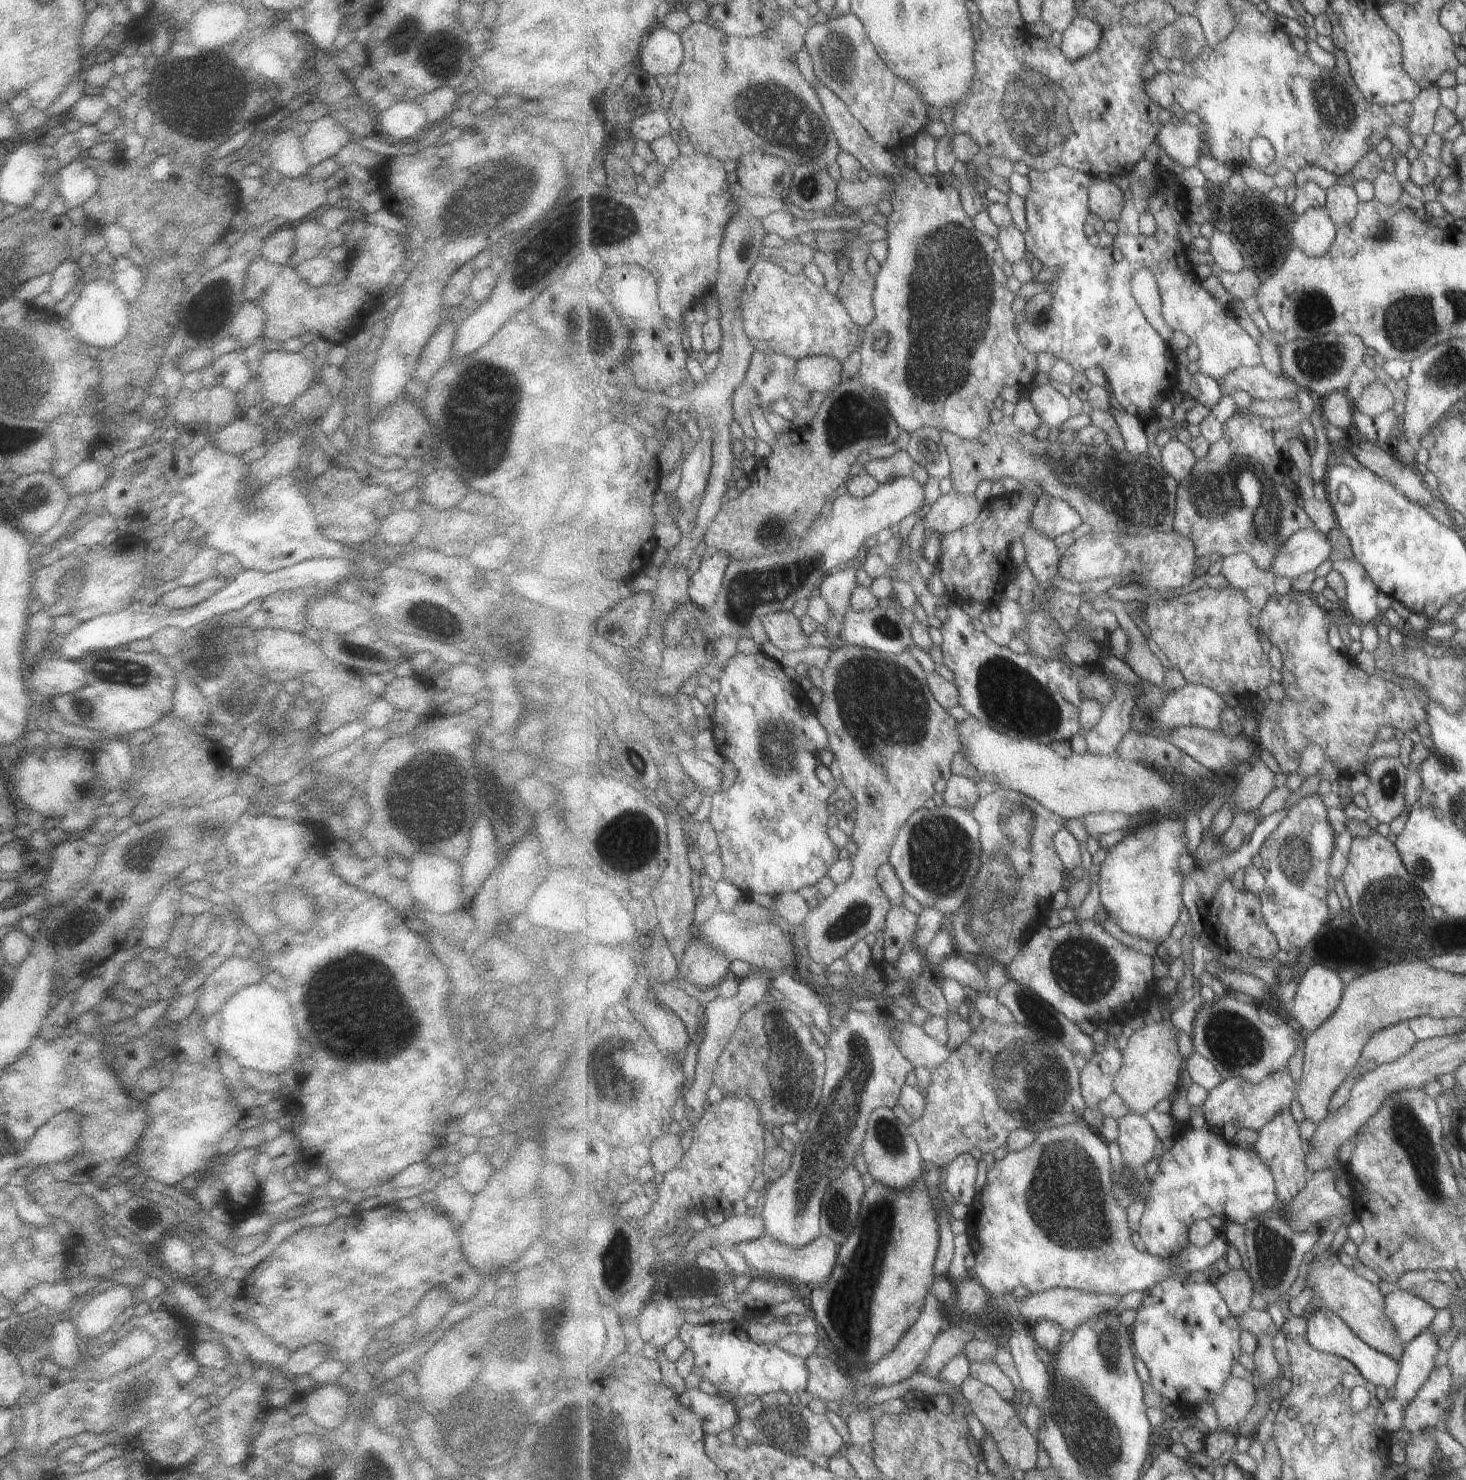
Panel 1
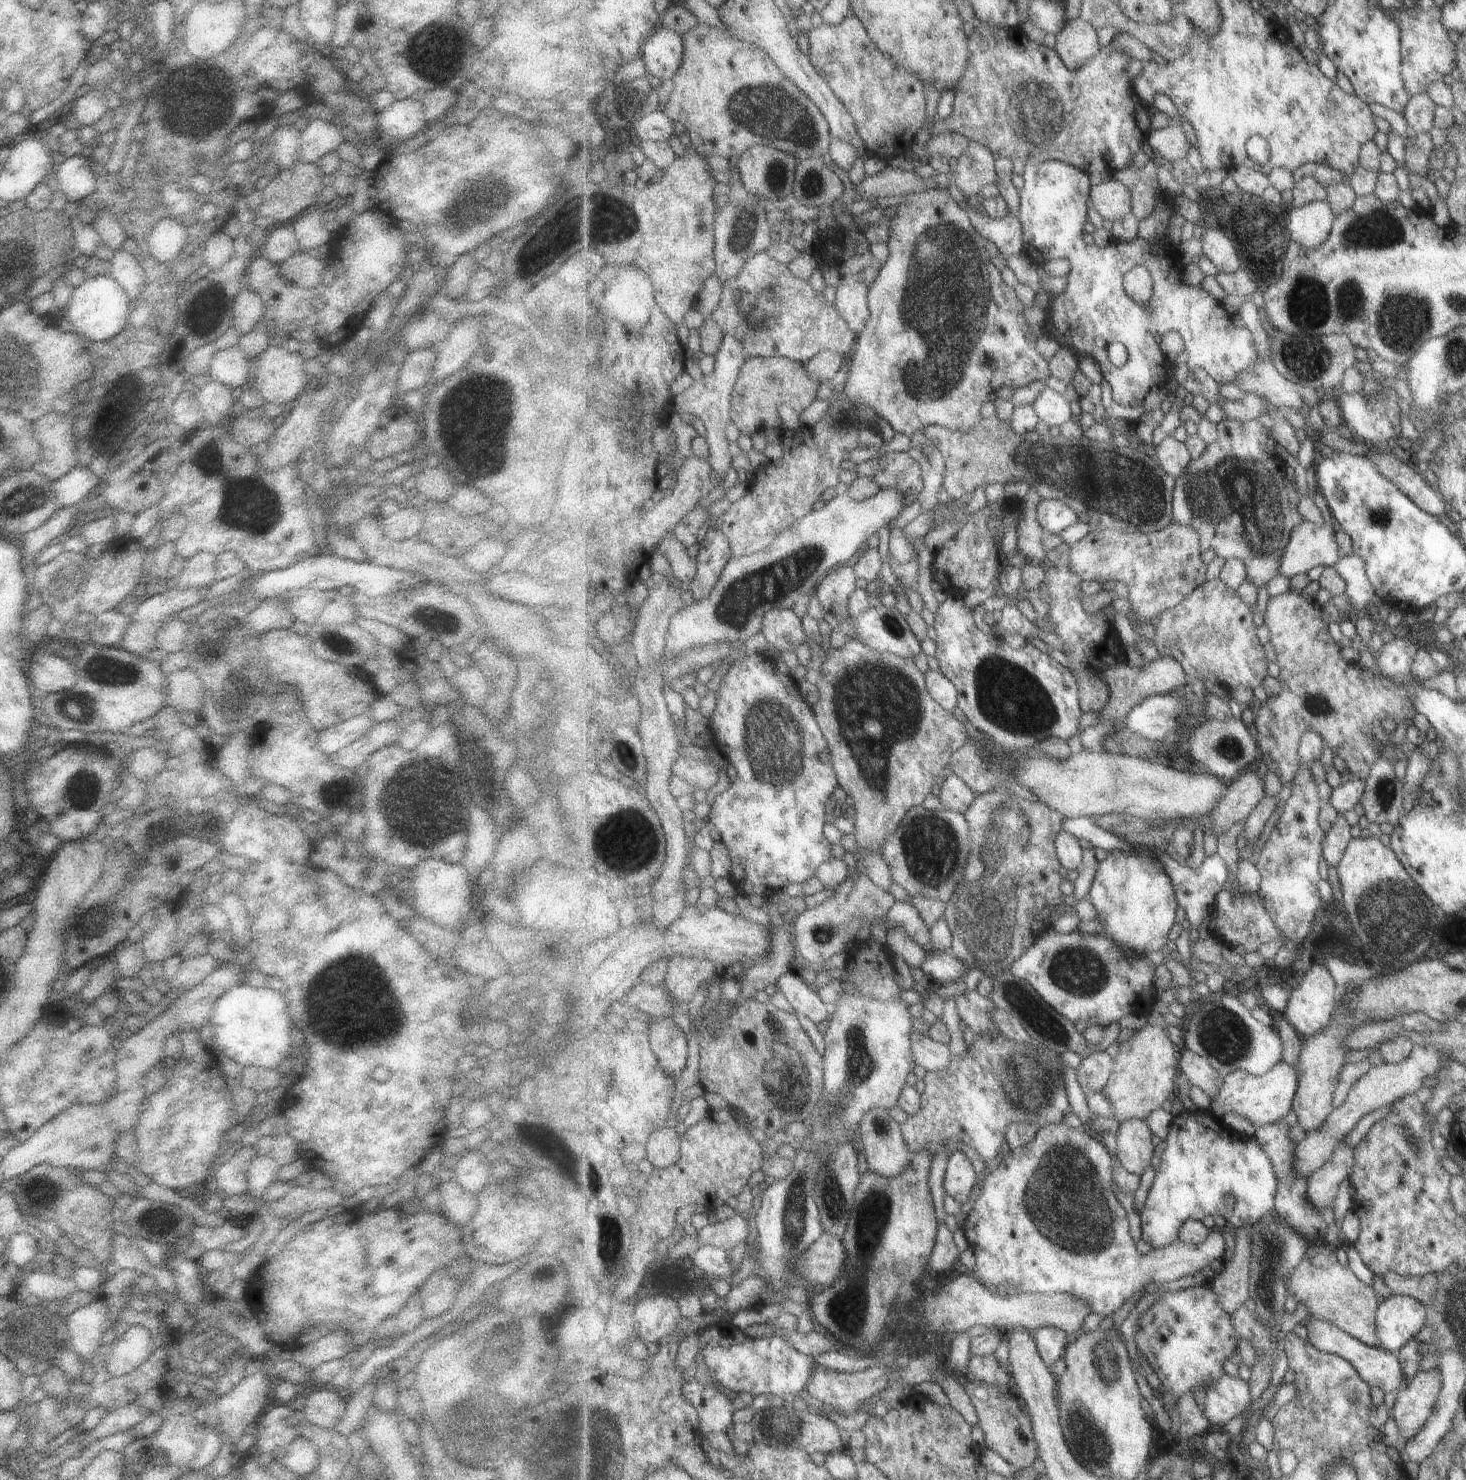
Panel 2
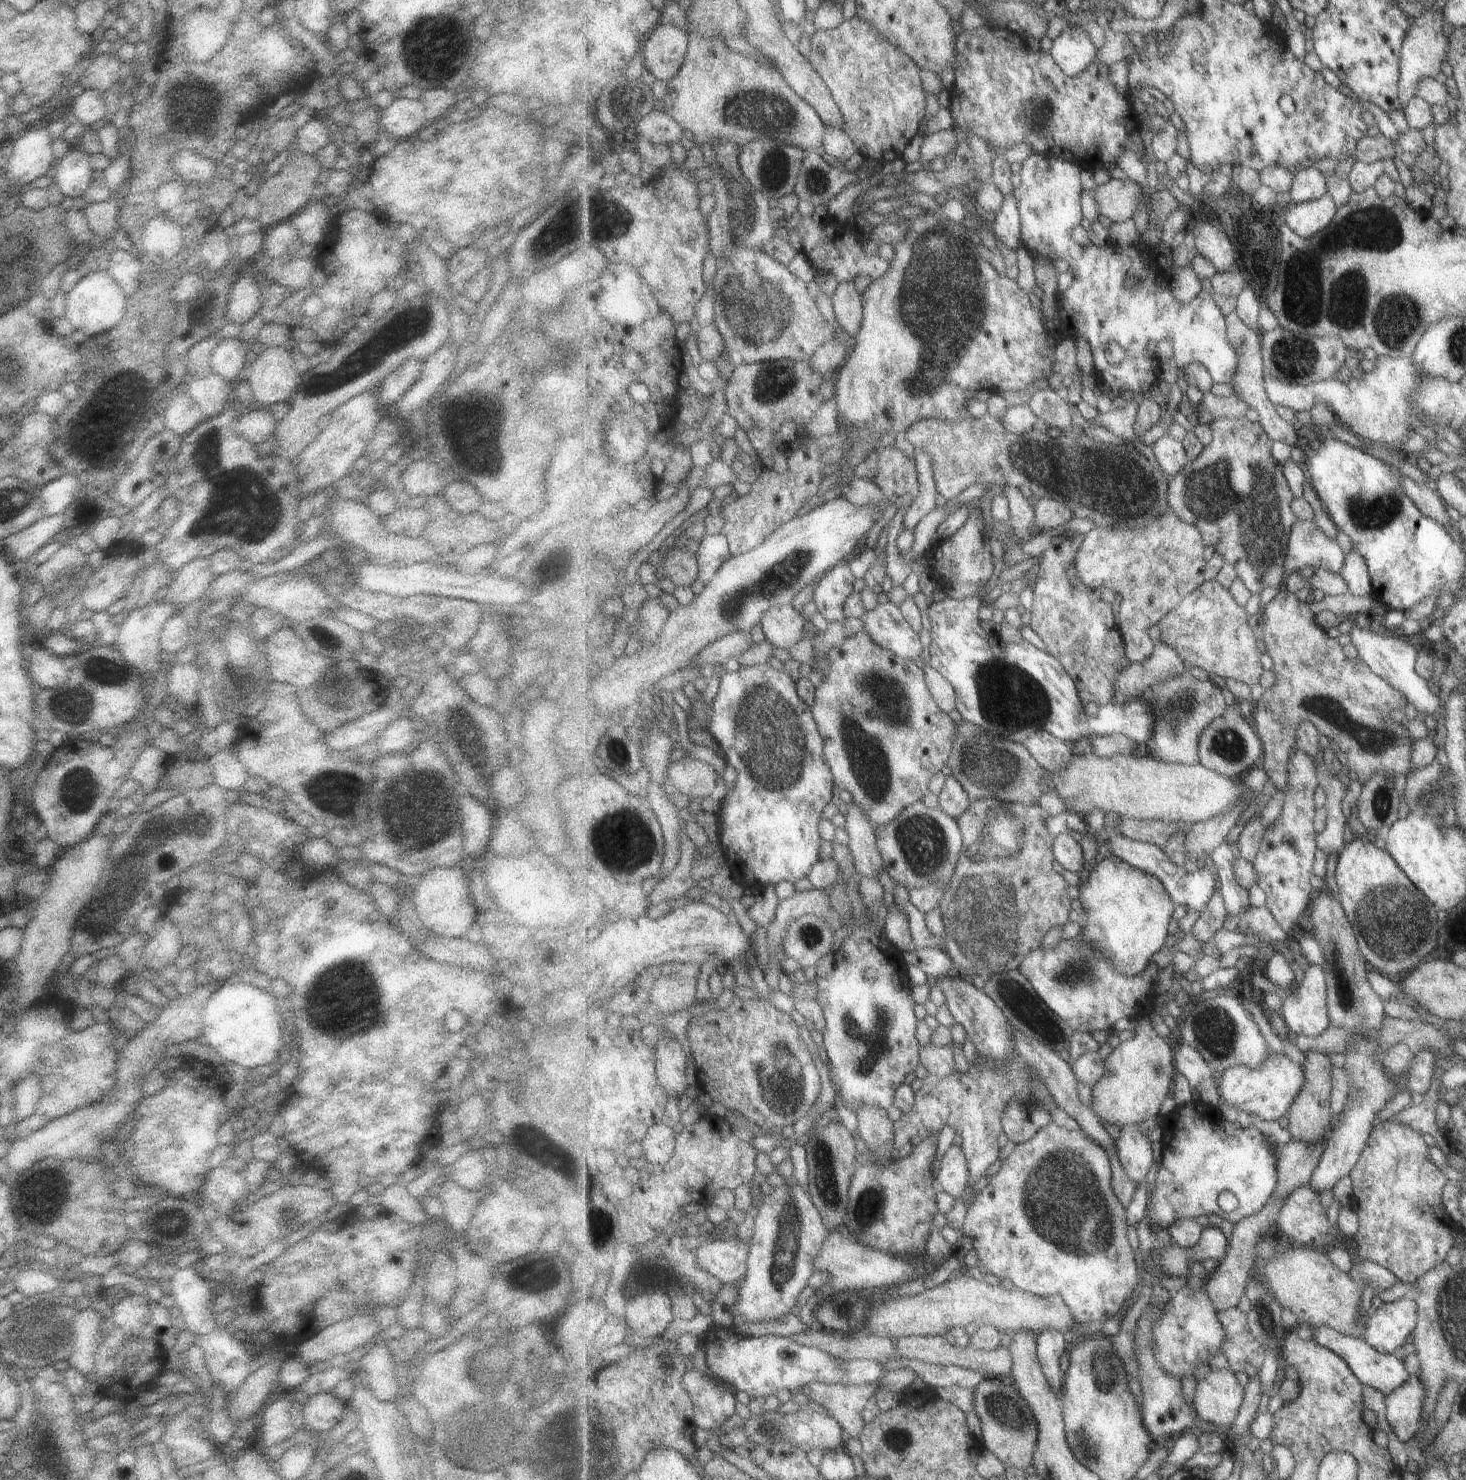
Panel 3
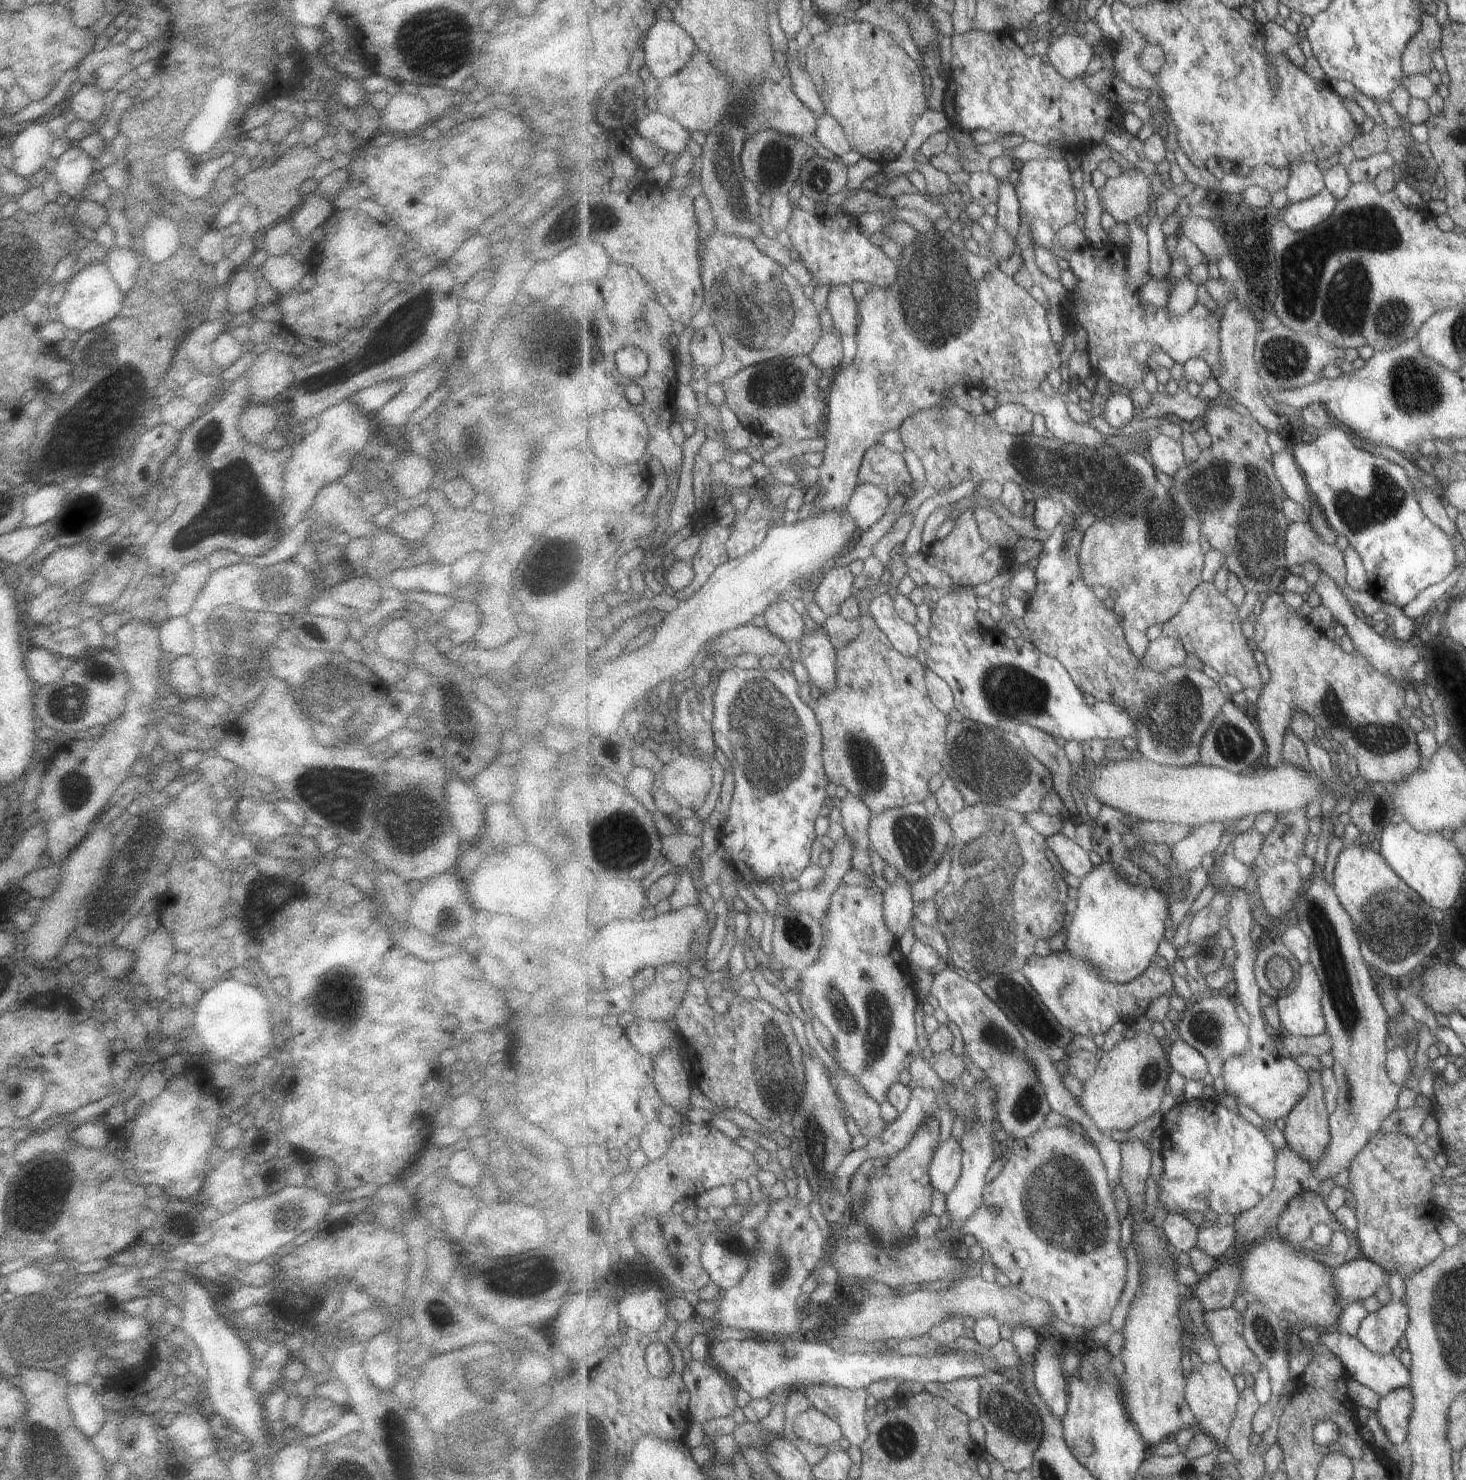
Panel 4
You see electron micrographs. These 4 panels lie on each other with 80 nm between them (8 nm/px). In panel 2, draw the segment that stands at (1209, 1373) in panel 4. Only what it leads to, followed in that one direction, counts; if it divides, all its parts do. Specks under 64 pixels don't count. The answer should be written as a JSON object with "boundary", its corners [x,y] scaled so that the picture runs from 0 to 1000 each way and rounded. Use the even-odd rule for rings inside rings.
{"boundary":[[[836,928],[823,940],[821,956],[827,965],[832,966],[841,958],[848,957],[854,949],[853,935],[844,930]]]}

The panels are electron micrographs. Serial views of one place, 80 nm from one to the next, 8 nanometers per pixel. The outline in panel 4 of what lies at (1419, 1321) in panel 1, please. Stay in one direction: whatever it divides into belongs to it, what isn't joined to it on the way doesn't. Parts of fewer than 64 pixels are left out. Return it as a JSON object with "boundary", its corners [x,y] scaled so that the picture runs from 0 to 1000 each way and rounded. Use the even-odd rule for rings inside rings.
{"boundary":[[[949,878],[939,886],[930,891],[924,902],[937,914],[947,915],[953,914],[953,908],[962,894],[961,882],[956,878]]]}

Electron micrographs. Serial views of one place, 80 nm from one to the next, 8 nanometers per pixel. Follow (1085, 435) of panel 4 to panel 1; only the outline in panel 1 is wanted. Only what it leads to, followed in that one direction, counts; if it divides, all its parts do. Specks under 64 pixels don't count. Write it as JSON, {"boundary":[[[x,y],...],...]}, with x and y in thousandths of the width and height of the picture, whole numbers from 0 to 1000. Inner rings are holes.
{"boundary":[[[716,259],[709,261],[709,262],[704,261],[702,267],[702,270],[706,274],[707,280],[716,289],[722,289],[731,282],[729,269],[726,269]]]}

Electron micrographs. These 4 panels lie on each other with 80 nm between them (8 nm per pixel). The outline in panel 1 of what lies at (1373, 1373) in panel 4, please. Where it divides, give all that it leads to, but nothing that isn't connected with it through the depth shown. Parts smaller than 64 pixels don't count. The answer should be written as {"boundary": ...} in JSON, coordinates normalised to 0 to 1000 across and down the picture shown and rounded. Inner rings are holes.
{"boundary":[[[897,884],[895,888],[891,889],[892,899],[891,905],[898,912],[902,914],[907,914],[915,916],[920,919],[922,922],[926,923],[928,929],[939,936],[944,937],[945,939],[951,937],[952,938],[953,932],[955,932],[955,920],[952,919],[950,916],[941,914],[941,912],[935,911],[932,908],[919,895],[917,892],[915,892],[915,889],[905,886],[905,885]]]}

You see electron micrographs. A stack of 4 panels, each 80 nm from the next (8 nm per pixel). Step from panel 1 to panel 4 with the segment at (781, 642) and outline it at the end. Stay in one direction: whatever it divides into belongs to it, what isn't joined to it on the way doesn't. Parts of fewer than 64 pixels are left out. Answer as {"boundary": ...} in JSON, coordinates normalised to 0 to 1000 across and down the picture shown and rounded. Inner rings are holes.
{"boundary":[[[540,405],[527,407],[522,412],[523,424],[533,432],[546,432],[549,426],[549,419],[540,409]]]}

